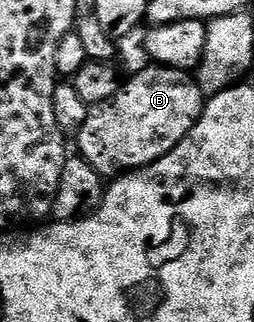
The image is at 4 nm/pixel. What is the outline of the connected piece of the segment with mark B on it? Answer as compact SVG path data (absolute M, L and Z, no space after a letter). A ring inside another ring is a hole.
M151 67L136 73L125 80L120 89L110 99L100 105L93 105L88 110L86 123L82 123L80 132L75 134L74 141L80 144L79 156L94 167L105 178L112 179L138 169L144 169L153 161L162 159L176 146L204 113L206 95L200 90L199 80L191 72L182 69Z

